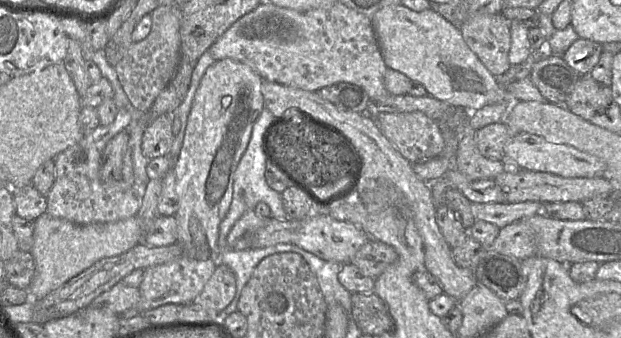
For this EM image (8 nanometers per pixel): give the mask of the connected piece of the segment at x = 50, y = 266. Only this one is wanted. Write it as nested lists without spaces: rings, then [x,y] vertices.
[[[45,212],[34,221],[33,239],[30,253],[35,261],[35,273],[28,292],[32,299],[39,300],[97,261],[118,256],[130,250],[144,241],[144,233],[138,216],[117,222],[76,225],[67,220],[52,217]]]

